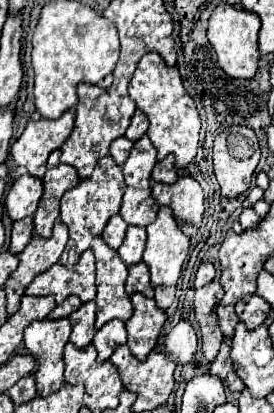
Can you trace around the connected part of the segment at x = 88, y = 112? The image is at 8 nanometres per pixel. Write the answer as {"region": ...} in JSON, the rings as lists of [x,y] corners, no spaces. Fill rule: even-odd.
{"region":[[[79,84],[77,96],[79,96],[79,104],[75,108],[75,112],[77,112],[75,128],[61,146],[61,152],[63,152],[61,162],[77,168],[77,174],[81,178],[89,178],[93,174],[97,160],[103,158],[105,154],[109,154],[109,144],[115,138],[125,134],[131,142],[135,142],[147,132],[147,116],[141,114],[141,110],[135,110],[135,102],[129,96],[119,96],[119,94],[113,94],[99,86],[93,86],[93,84]],[[129,120],[131,120],[131,124],[129,124]]]}

